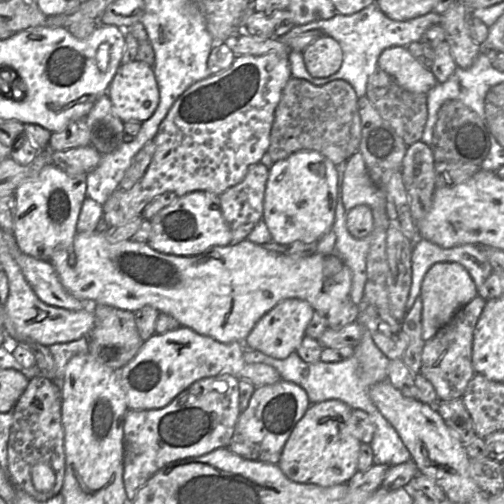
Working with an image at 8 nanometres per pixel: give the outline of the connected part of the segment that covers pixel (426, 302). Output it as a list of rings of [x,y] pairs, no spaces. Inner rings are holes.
[[[459,263],[434,264],[426,273],[420,291],[422,300],[422,337],[426,342],[446,325],[455,313],[477,296],[477,288],[468,271]]]

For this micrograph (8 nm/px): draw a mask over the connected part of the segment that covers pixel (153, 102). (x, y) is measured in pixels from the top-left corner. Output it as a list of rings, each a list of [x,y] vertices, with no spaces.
[[[137,60],[121,64],[107,94],[121,121],[146,121],[155,112],[160,99],[153,66]]]

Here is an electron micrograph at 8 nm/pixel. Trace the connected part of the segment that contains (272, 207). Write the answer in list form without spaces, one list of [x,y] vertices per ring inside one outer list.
[[[302,150],[274,162],[269,168],[263,209],[273,242],[285,246],[294,242],[317,243],[333,227],[337,183],[336,165],[318,151]]]

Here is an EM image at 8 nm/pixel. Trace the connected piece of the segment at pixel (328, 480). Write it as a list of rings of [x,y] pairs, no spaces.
[[[336,399],[310,404],[294,426],[277,464],[288,479],[329,487],[346,483],[358,471],[362,443],[349,432],[351,412],[352,408]]]

